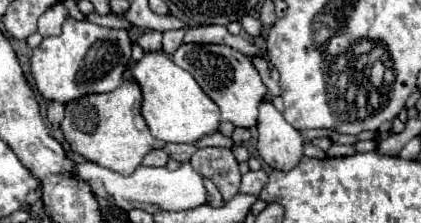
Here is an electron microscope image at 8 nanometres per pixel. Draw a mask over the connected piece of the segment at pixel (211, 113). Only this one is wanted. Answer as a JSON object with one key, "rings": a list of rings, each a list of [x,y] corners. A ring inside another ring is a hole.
{"rings":[[[163,51],[145,53],[139,63],[131,65],[131,77],[143,91],[143,117],[151,129],[151,135],[171,143],[197,143],[201,137],[219,129],[219,107],[199,87],[193,75],[177,67]]]}

